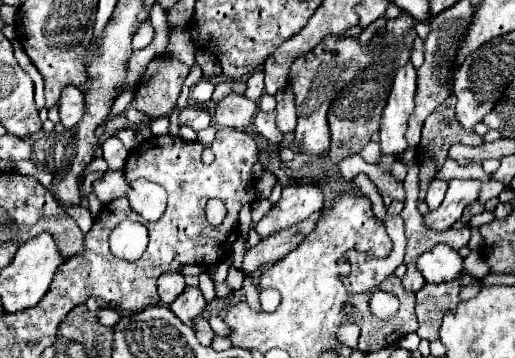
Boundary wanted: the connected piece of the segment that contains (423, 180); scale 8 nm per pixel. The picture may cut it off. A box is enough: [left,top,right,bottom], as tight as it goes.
[416,94,484,198]

